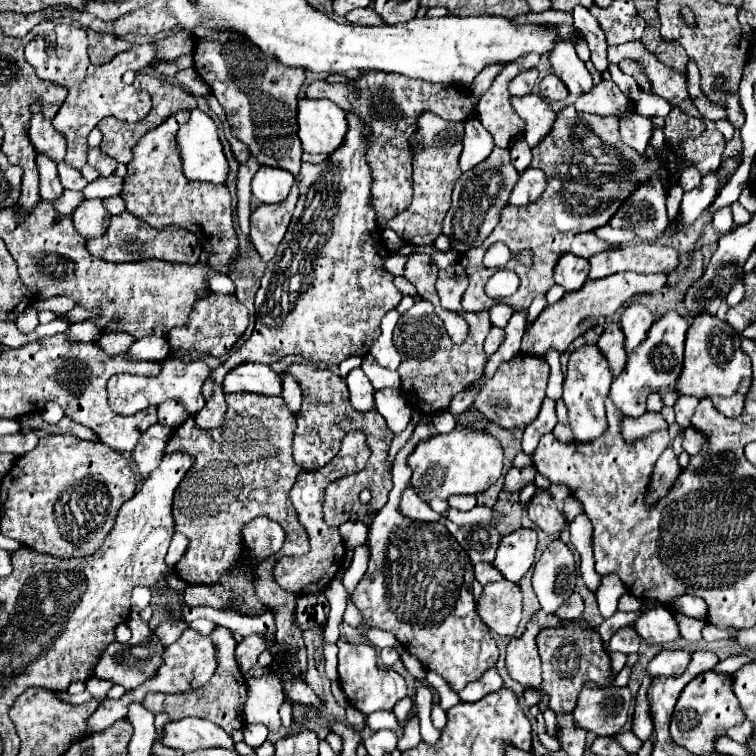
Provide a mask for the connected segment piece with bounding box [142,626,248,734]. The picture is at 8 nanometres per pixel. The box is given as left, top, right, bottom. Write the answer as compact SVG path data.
M216 626L208 636L216 644L216 652L218 652L216 654L218 666L216 666L216 672L212 674L212 678L208 680L208 684L204 684L204 688L198 688L196 692L186 692L186 694L148 694L142 704L152 714L160 714L160 712L168 714L170 720L180 720L184 716L200 716L200 718L206 718L206 720L222 726L228 734L232 734L234 730L244 728L244 702L246 702L246 694L248 694L248 688L244 688L246 678L240 674L240 670L236 668L236 662L234 662L236 640L232 638L232 632L224 626Z

